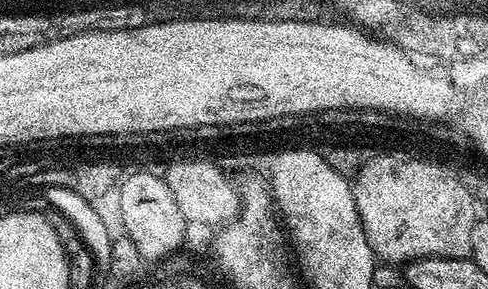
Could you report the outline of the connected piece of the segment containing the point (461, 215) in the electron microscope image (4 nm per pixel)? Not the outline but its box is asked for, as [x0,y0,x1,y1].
[353,153,472,265]

